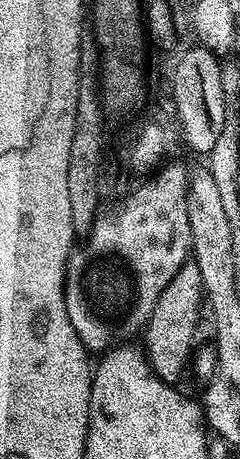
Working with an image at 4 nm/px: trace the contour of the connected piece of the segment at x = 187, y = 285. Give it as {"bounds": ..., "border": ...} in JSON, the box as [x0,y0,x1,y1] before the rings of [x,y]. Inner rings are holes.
{"bounds":[142,259,205,385],"border":[[[189,259],[184,266],[166,283],[158,303],[154,305],[152,318],[142,330],[142,348],[150,367],[168,385],[176,385],[183,375],[188,360],[192,357],[192,344],[196,341],[196,324],[200,321],[200,305],[205,304],[204,284],[195,261]]]}

